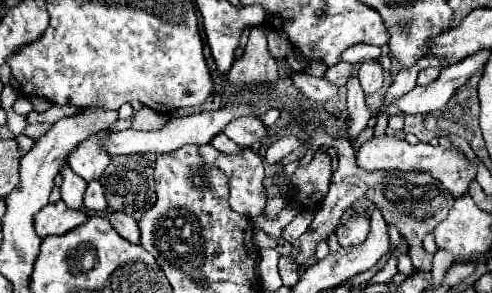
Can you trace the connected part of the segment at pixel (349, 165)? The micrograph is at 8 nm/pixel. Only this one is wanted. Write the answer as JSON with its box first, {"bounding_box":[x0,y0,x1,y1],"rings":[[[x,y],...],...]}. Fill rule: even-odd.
{"bounding_box":[292,139,454,271],"rings":[[[334,139],[332,147],[338,151],[340,165],[332,177],[330,193],[326,195],[324,203],[316,211],[316,215],[310,223],[310,229],[304,235],[300,235],[296,243],[292,243],[292,247],[294,247],[292,259],[302,267],[314,255],[316,245],[320,241],[324,241],[336,229],[338,223],[330,223],[330,219],[340,217],[346,211],[346,207],[350,207],[355,201],[366,197],[374,203],[374,207],[378,207],[382,211],[386,223],[394,223],[398,227],[400,235],[404,235],[404,239],[408,241],[408,255],[414,263],[414,269],[430,271],[432,255],[422,249],[422,241],[434,229],[434,225],[440,223],[440,219],[444,219],[444,215],[448,215],[448,207],[452,207],[454,197],[444,187],[440,187],[440,183],[434,183],[434,179],[424,173],[404,173],[404,171],[366,173],[366,171],[362,171],[354,163],[354,155],[352,155],[350,143],[346,139]]]}

